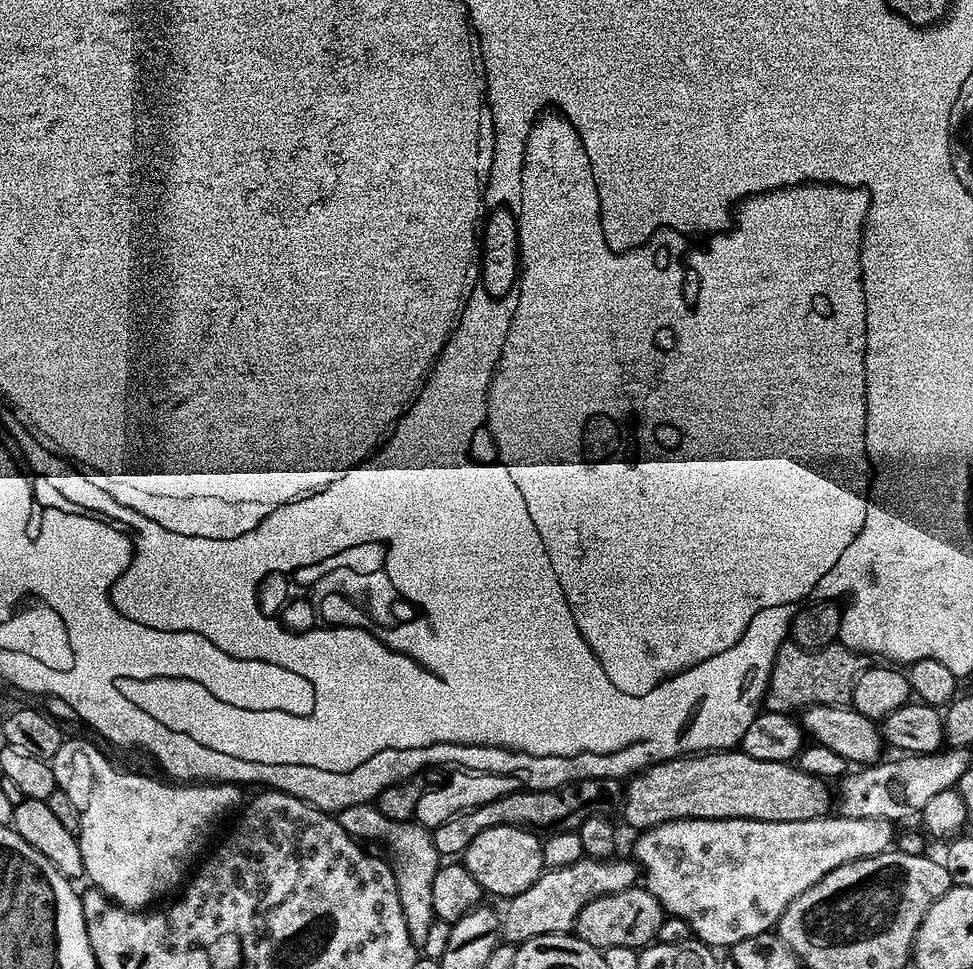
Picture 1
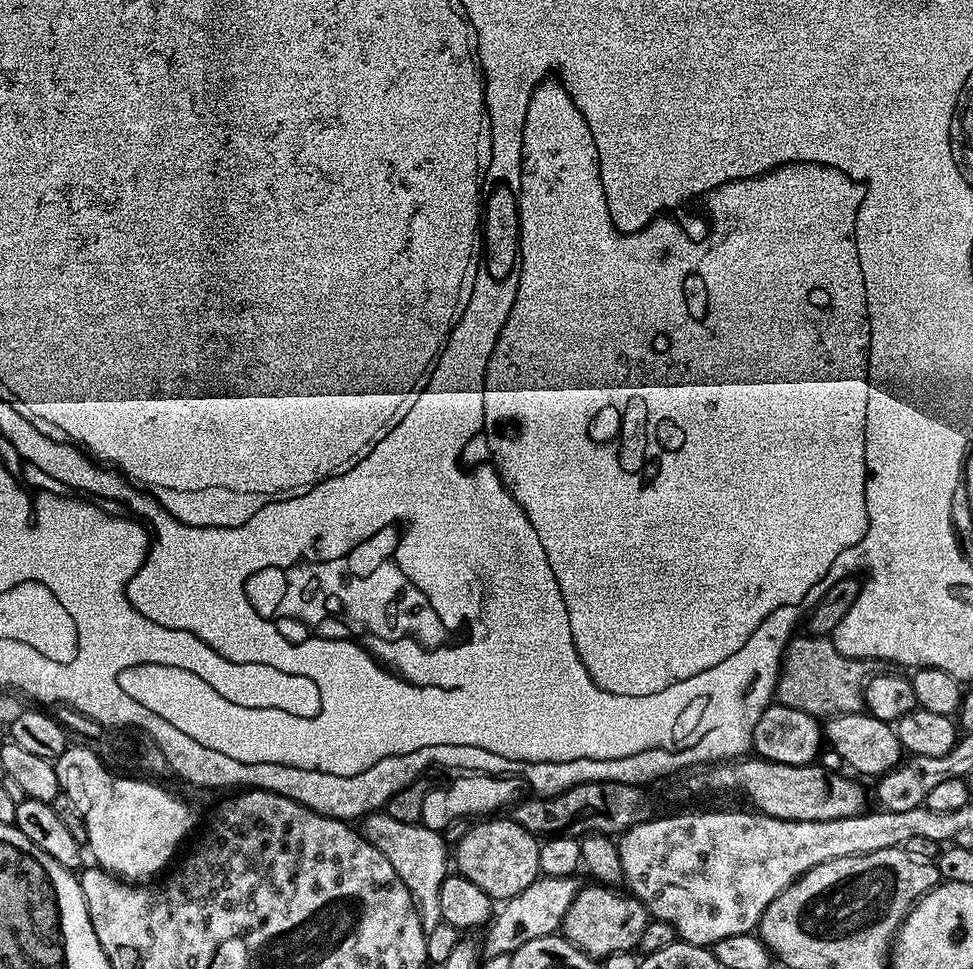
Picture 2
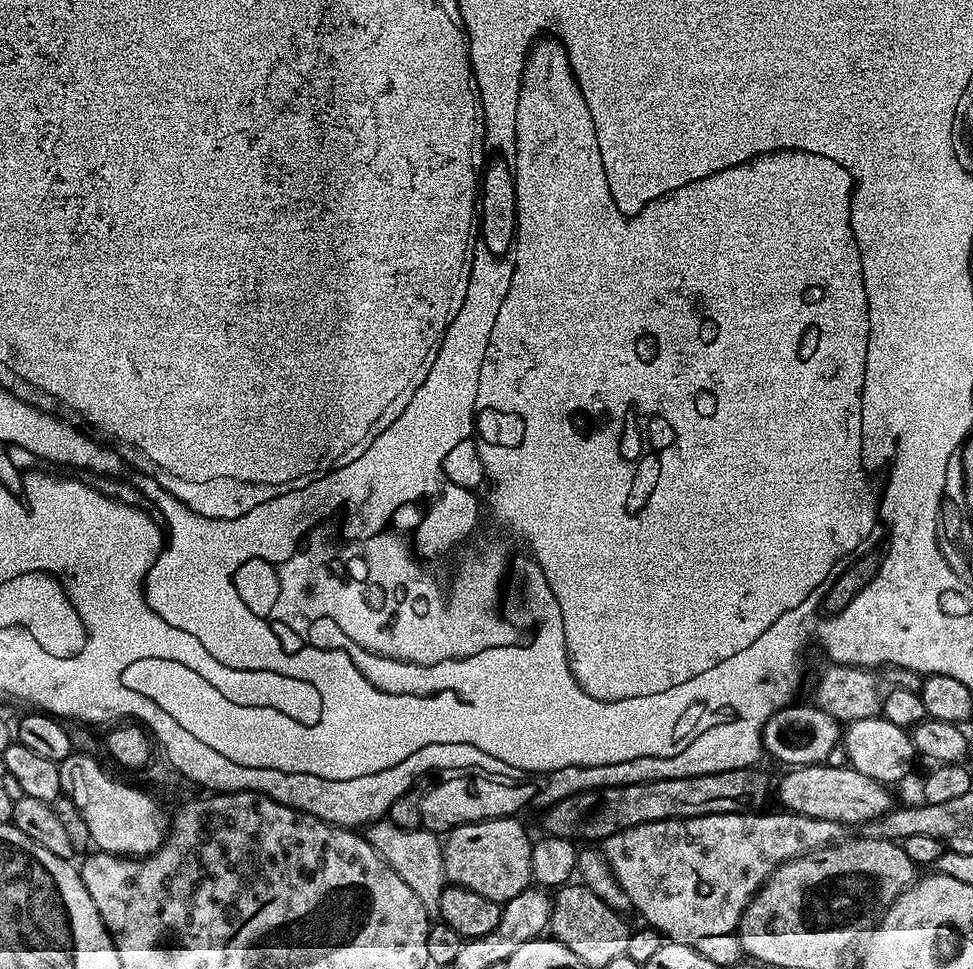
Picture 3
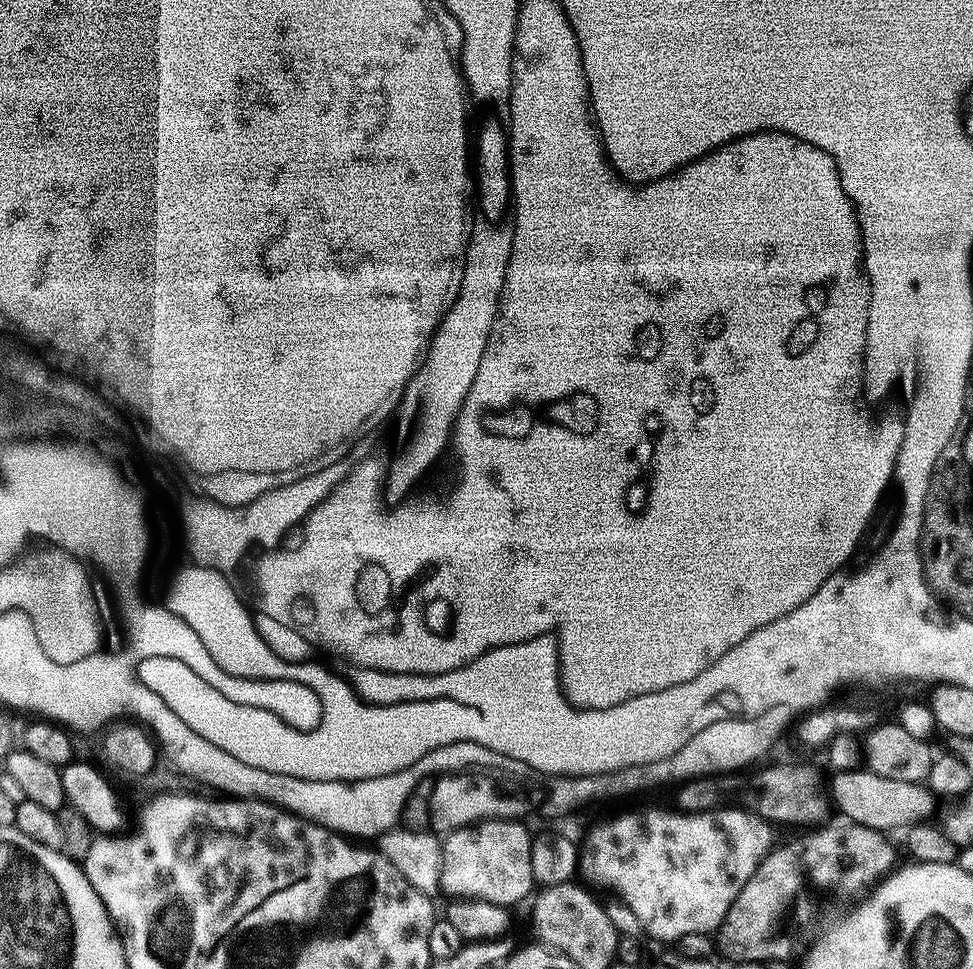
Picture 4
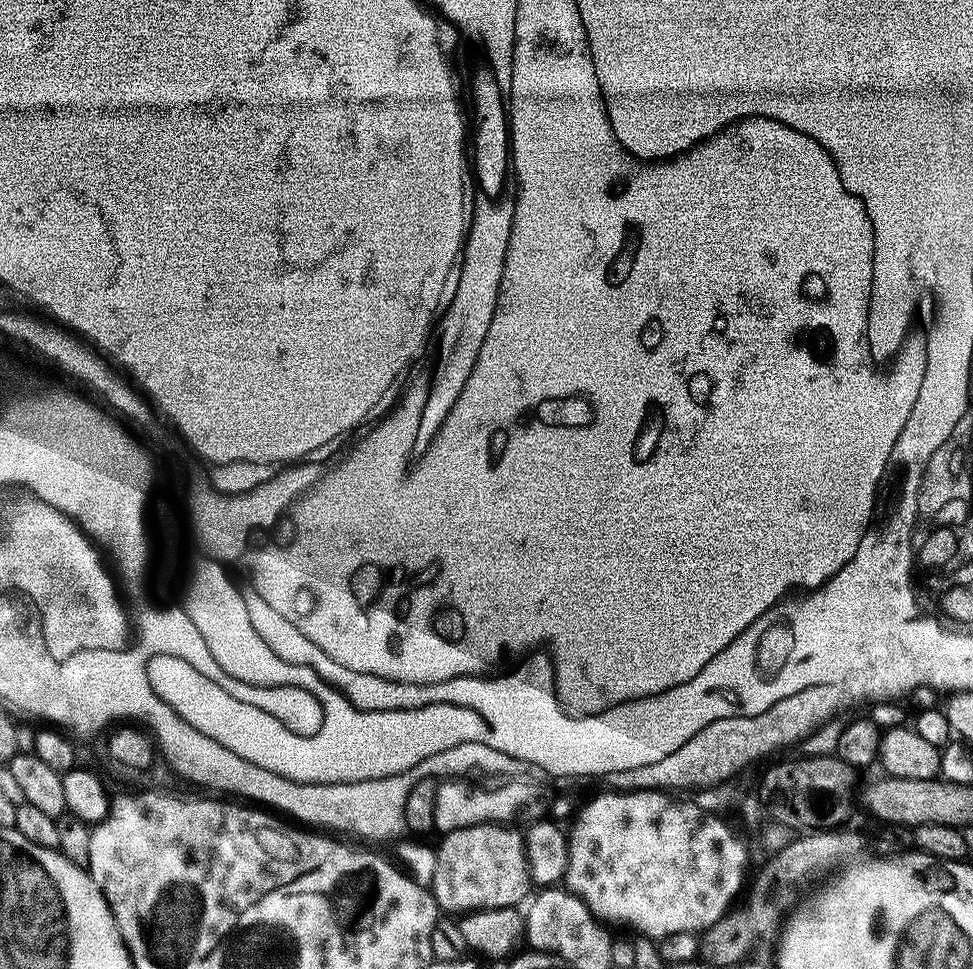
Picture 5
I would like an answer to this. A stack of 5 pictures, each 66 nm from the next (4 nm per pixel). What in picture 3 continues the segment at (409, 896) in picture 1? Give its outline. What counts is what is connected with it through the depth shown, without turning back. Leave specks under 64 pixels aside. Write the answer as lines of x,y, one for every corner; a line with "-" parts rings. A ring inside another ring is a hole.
389,820
373,821
367,827
364,837
368,844
395,869
399,877
414,890
424,908
430,914
437,913
440,908
441,891
446,887
441,839
428,828
404,829

